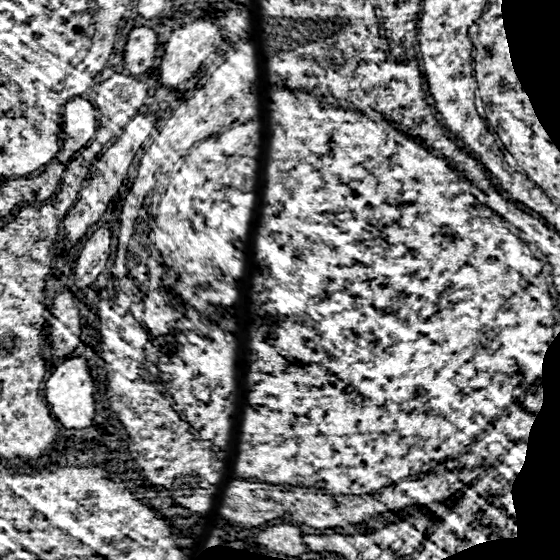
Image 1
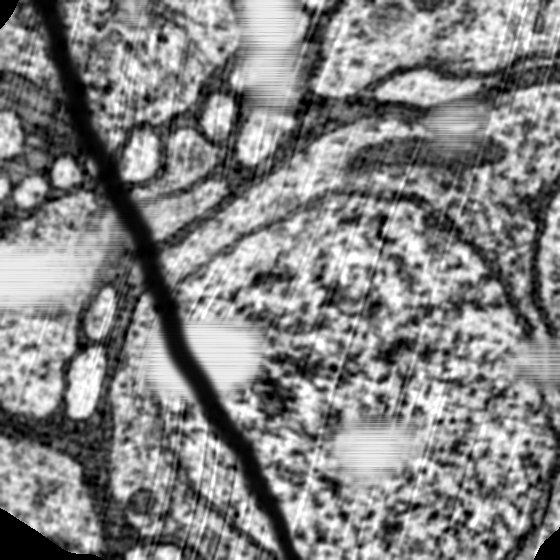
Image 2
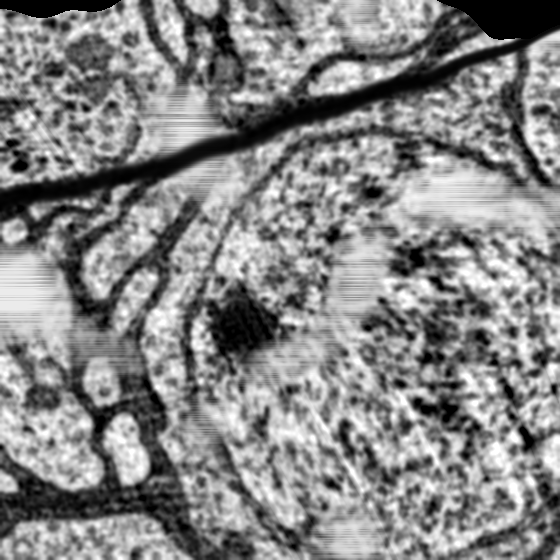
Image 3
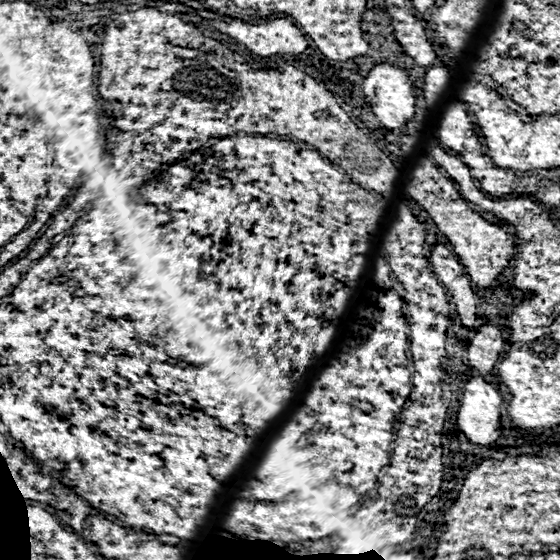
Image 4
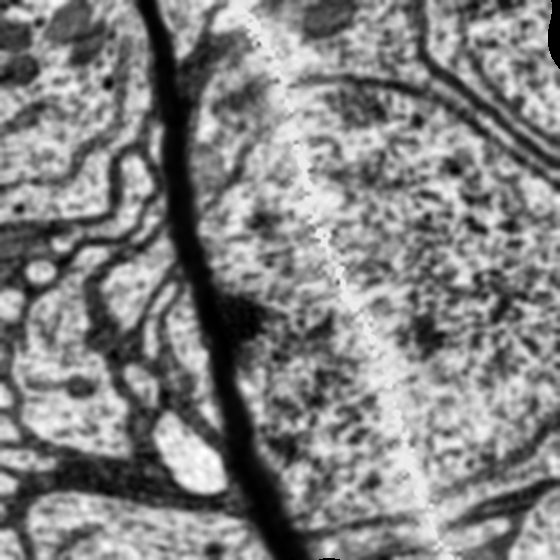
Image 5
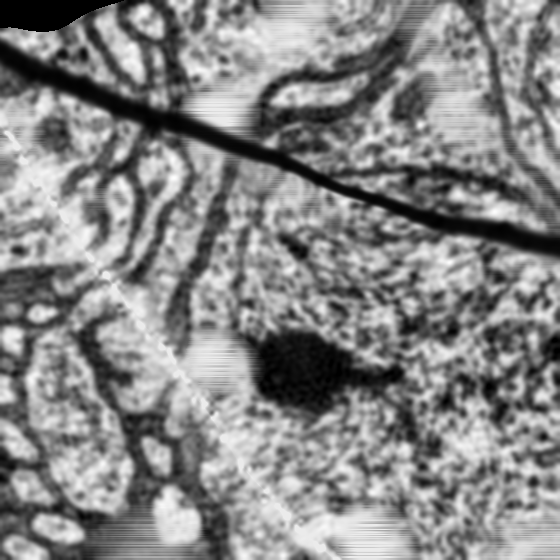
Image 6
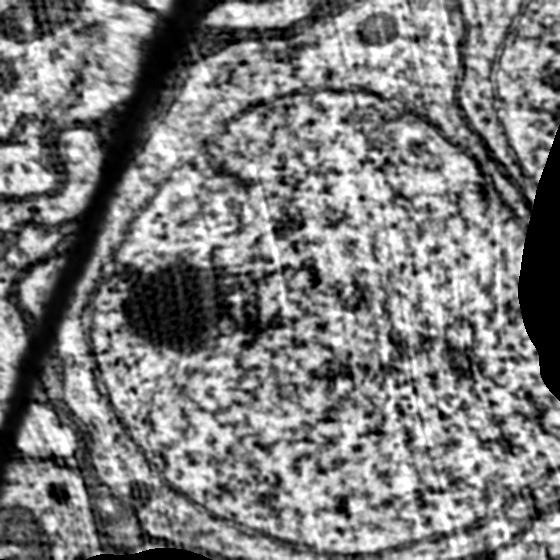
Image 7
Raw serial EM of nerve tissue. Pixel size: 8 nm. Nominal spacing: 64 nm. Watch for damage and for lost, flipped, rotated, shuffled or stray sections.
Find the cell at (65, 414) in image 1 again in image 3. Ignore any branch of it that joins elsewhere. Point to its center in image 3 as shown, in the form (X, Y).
(121, 440)

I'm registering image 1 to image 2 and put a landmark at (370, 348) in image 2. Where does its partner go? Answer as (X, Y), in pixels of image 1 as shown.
(306, 234)

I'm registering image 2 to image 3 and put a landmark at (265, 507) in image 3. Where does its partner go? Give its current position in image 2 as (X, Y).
(178, 466)

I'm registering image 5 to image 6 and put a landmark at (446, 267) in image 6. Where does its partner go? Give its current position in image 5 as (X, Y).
(386, 210)

